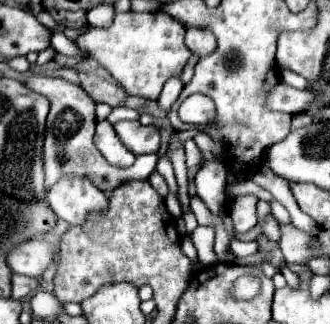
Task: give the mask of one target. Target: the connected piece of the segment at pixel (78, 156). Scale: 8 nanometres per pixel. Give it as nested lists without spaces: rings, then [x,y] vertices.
[[[32,76],[26,82],[26,86],[44,94],[50,100],[50,114],[46,122],[44,150],[42,150],[46,190],[50,190],[62,176],[84,176],[102,192],[112,192],[124,182],[148,180],[148,176],[156,170],[156,160],[158,160],[156,154],[136,156],[136,164],[132,164],[130,168],[118,168],[104,160],[104,156],[92,142],[96,128],[96,112],[94,112],[96,102],[82,90],[82,86],[76,86],[64,78],[50,78],[50,76]]]

